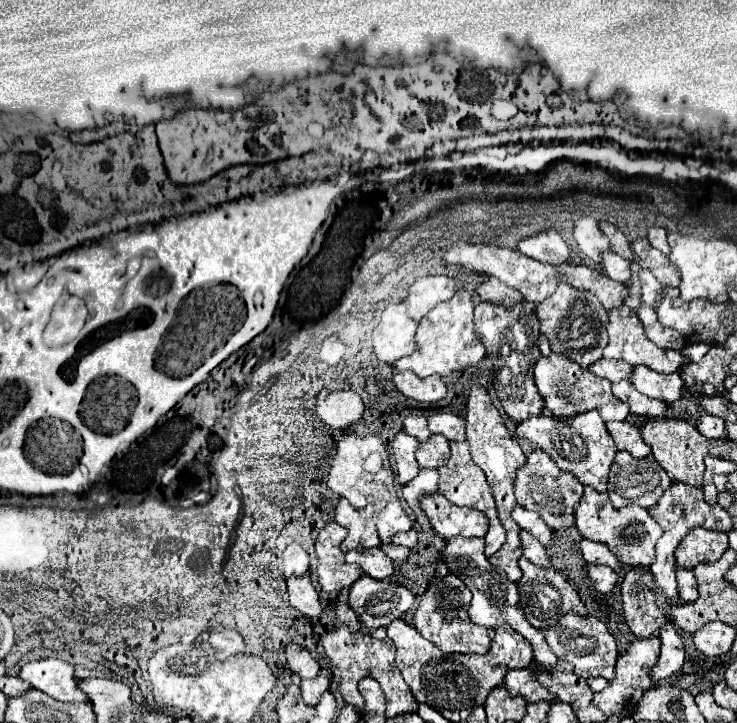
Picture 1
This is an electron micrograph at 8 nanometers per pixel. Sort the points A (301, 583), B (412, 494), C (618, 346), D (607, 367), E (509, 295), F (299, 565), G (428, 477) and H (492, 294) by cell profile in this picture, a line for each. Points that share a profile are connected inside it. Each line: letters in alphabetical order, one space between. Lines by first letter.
A
B G
C
D
E H
F

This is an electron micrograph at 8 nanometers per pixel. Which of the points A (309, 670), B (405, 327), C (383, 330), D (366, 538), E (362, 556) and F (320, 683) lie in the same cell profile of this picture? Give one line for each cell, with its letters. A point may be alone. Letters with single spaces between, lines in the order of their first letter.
A
B C
D
E
F

